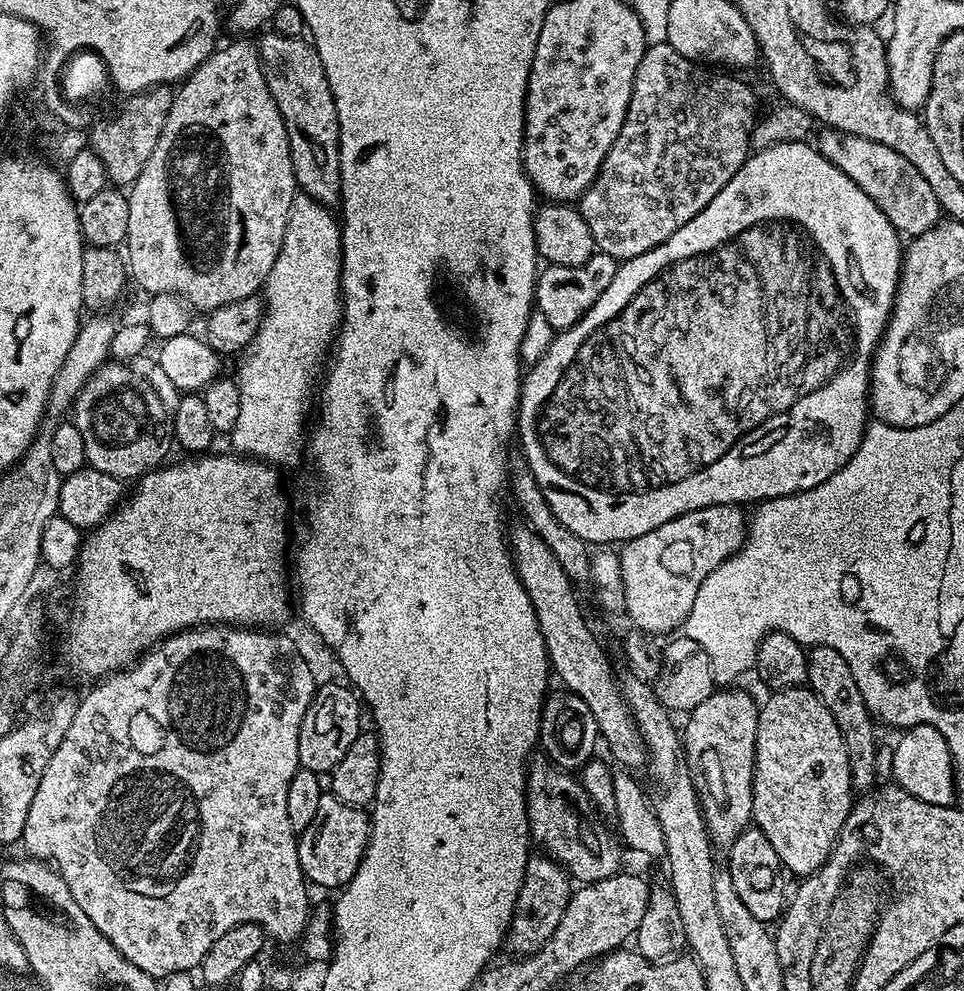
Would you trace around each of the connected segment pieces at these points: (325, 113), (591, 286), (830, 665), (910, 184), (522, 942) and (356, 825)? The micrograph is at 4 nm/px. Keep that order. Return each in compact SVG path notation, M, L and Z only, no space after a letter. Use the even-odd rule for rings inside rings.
M268 30L260 38L258 47L262 74L266 78L266 86L270 86L270 94L274 94L274 102L284 119L297 189L303 195L317 200L319 204L339 205L338 110L334 110L334 94L330 94L330 82L326 82L322 58L318 58L315 46L301 37L283 37L282 34Z
M596 251L582 266L558 266L548 264L536 279L535 307L544 315L546 322L554 330L563 330L574 326L598 302L602 290L610 286L610 278L614 278L618 261L613 256L602 251Z
M825 644L815 645L808 652L808 683L822 702L826 702L826 710L834 714L838 722L838 730L842 730L842 738L846 742L846 754L850 758L850 774L852 787L856 790L868 790L877 783L876 780L876 730L874 717L868 711L862 698L862 690L858 690L858 682L854 682L854 673L846 666L846 658Z
M824 128L821 133L818 141L820 153L838 166L858 190L870 194L878 210L886 214L890 226L894 226L901 237L921 236L941 223L940 203L934 198L934 190L930 190L930 182L926 182L915 166L910 166L910 162L898 154L898 150L890 150L890 146L882 146L882 142L874 142L871 138L840 132L837 128Z
M529 855L522 886L518 890L512 921L508 924L507 947L512 947L516 951L513 953L520 956L528 956L532 952L537 952L554 934L558 922L562 922L562 914L566 910L573 891L574 884L568 873L551 856Z
M326 794L318 798L318 811L310 826L306 826L298 836L298 854L304 878L309 885L320 888L343 889L358 870L368 845L370 816L363 807L343 804L336 796Z

